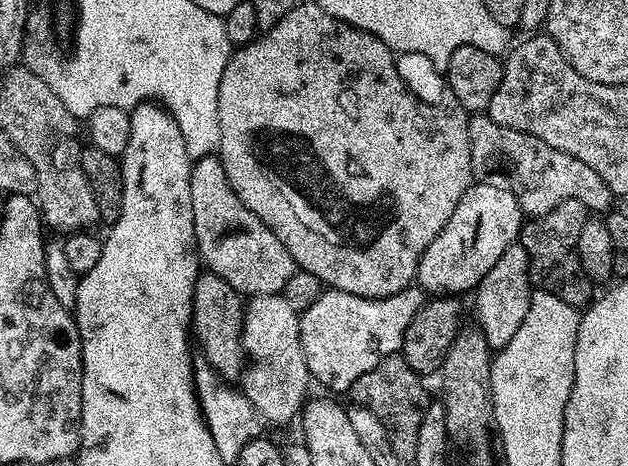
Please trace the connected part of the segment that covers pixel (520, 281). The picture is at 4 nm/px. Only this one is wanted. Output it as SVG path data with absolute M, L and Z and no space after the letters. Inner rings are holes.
M513 244L498 256L494 268L482 276L482 280L476 285L474 297L476 297L476 318L475 325L479 326L482 336L486 336L488 345L493 351L502 349L514 337L514 332L526 320L526 312L532 303L534 287L528 279L530 260L526 256L526 248Z

